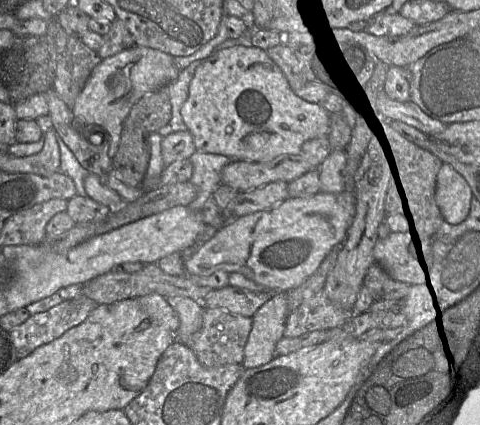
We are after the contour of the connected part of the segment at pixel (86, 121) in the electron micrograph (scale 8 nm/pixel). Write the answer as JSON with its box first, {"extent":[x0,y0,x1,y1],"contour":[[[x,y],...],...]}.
{"extent":[71,45,180,158],"contour":[[[135,45],[103,59],[93,69],[71,111],[80,127],[96,125],[108,134],[108,156],[113,158],[118,150],[124,121],[132,107],[145,94],[176,80],[180,71],[172,55]]]}

